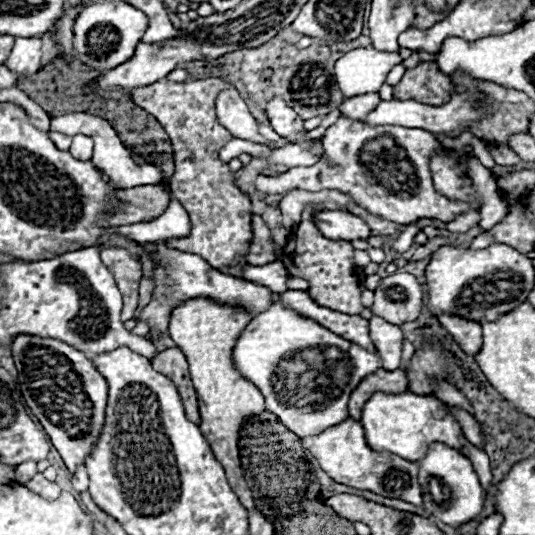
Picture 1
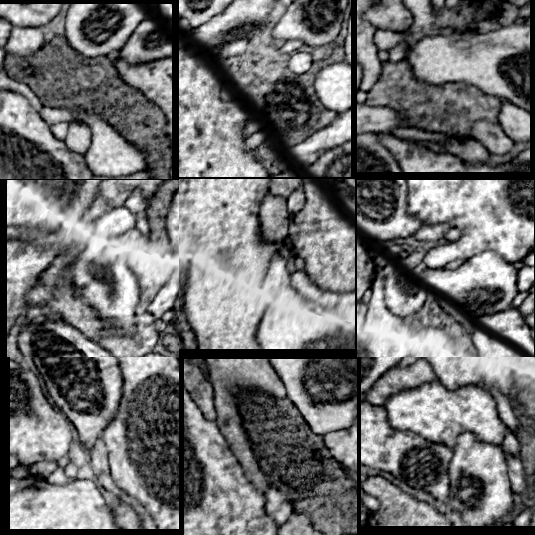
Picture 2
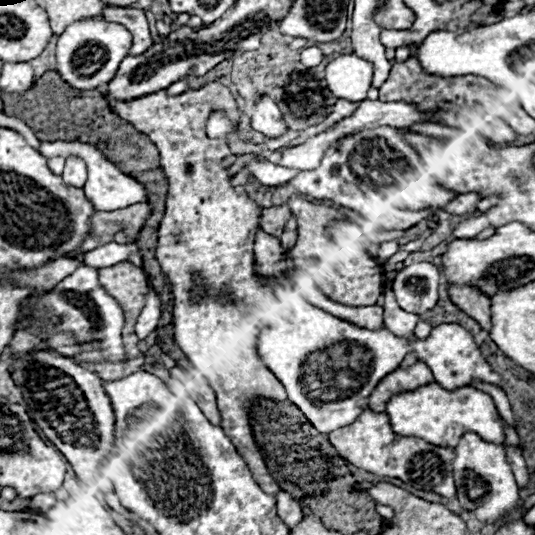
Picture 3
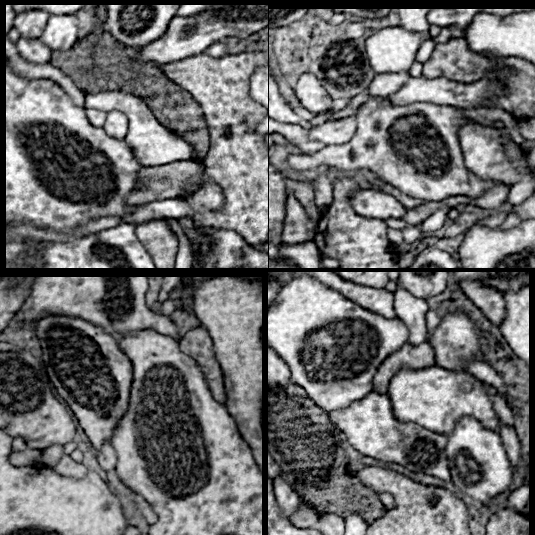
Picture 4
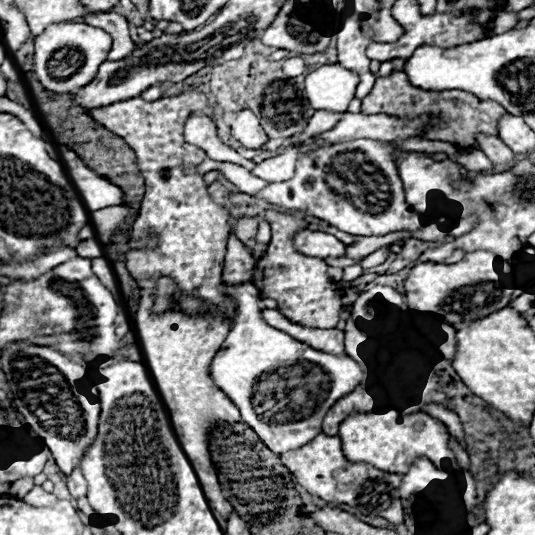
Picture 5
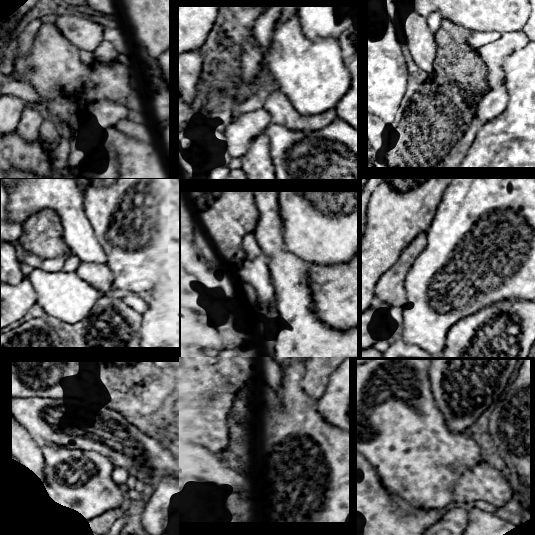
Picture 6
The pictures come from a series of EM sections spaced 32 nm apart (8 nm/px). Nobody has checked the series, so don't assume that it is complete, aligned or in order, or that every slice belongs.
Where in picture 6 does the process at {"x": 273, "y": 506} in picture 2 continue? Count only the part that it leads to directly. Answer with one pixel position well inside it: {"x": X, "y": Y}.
{"x": 492, "y": 103}

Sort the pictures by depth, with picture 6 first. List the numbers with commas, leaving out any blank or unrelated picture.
6, 1, 4, 5, 3, 2

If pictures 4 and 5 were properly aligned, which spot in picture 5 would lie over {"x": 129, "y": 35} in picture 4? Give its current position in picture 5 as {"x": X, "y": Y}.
{"x": 57, "y": 83}

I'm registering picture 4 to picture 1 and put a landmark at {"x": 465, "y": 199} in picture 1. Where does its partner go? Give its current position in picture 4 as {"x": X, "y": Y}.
{"x": 497, "y": 175}

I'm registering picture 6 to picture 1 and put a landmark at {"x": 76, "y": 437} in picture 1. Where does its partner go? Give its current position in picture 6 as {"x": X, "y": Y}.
{"x": 514, "y": 323}

